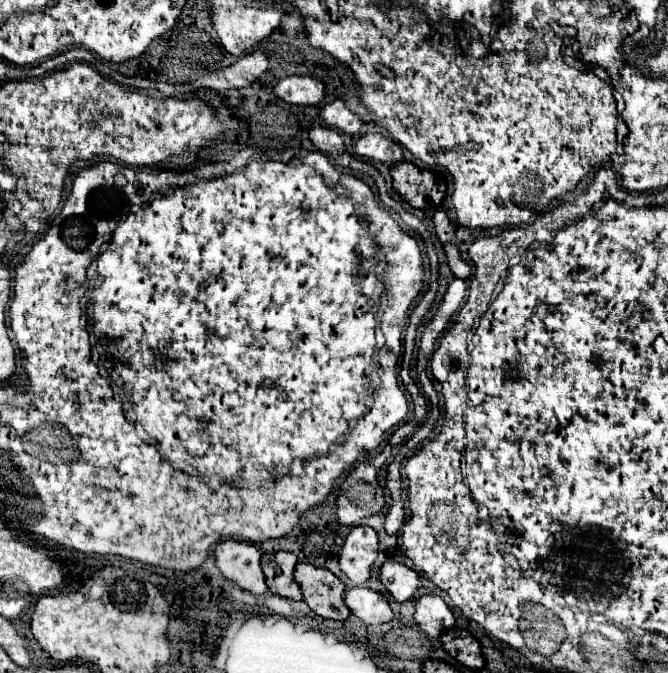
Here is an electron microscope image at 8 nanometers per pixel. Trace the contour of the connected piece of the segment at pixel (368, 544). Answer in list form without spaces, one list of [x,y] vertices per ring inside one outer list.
[[[370,526],[352,528],[352,532],[346,536],[346,542],[338,550],[338,566],[340,566],[342,574],[346,574],[348,580],[358,586],[368,582],[370,570],[372,570],[372,564],[376,558],[378,558],[378,534]]]

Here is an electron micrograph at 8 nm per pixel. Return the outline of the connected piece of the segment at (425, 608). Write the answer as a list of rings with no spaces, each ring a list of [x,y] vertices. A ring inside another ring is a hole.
[[[420,596],[416,598],[416,610],[414,610],[414,622],[432,638],[438,638],[442,630],[448,630],[454,626],[454,614],[446,606],[446,602],[440,596]]]

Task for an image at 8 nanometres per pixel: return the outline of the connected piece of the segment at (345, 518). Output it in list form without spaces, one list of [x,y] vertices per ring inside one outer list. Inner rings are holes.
[[[358,464],[340,484],[336,496],[336,518],[340,524],[354,526],[358,520],[378,514],[384,502],[384,488],[378,484],[378,470],[370,464]]]

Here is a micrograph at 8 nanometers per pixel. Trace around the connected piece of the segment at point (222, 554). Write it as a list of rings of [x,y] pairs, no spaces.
[[[224,540],[216,546],[214,558],[216,568],[240,588],[260,596],[268,590],[264,582],[264,574],[260,570],[260,556],[262,552],[250,542],[238,540]]]

